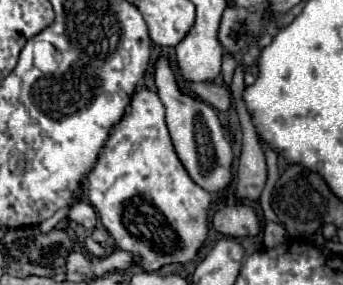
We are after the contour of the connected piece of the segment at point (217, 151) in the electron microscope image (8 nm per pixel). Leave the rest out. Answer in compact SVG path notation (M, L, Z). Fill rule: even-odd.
M159 58L155 62L155 86L157 86L159 98L165 106L165 112L167 112L167 128L169 128L169 134L171 134L179 160L187 168L189 176L203 190L221 192L225 186L229 186L229 182L233 178L233 172L231 172L233 150L225 138L225 130L215 114L215 108L205 102L199 102L197 98L187 96L179 90L169 58Z

